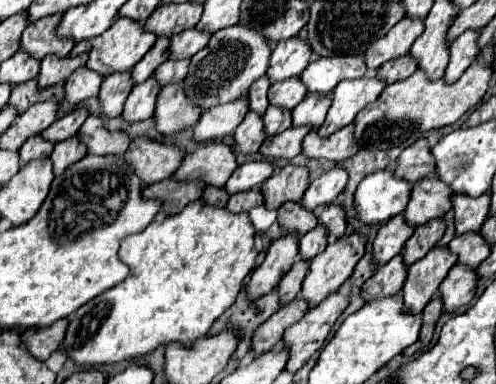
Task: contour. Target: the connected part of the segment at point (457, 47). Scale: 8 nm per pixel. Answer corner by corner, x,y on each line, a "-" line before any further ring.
467,30
465,34
461,34
453,44
451,44
451,54
449,54
449,64
447,64
447,70
445,70
445,76
443,80
447,84
455,82
473,62
475,62
475,56
479,54
479,48
475,44
479,32
473,32
473,30

